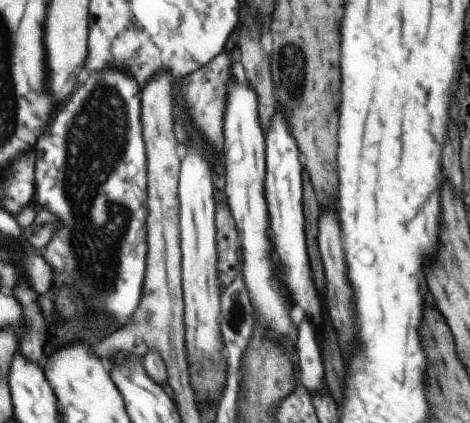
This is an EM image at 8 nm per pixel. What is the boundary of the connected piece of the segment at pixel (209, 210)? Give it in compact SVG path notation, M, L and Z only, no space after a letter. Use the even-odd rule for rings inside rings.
M197 147L187 149L182 155L178 185L180 221L180 261L182 296L184 301L185 349L191 369L191 387L197 403L219 403L227 379L227 361L223 355L225 343L221 337L217 315L221 313L221 283L217 267L217 230L215 225L215 191L211 171Z

